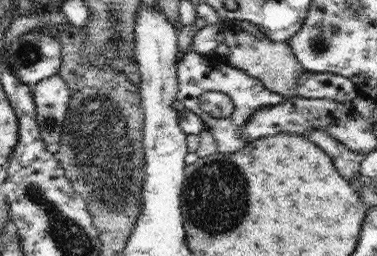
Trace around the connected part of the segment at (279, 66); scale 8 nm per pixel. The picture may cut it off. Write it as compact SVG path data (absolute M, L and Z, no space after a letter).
M239 20L239 23L225 22L224 43L229 46L228 63L261 80L265 87L289 99L297 96L297 78L305 72L305 67L299 63L288 42L269 39L263 31L249 21Z

